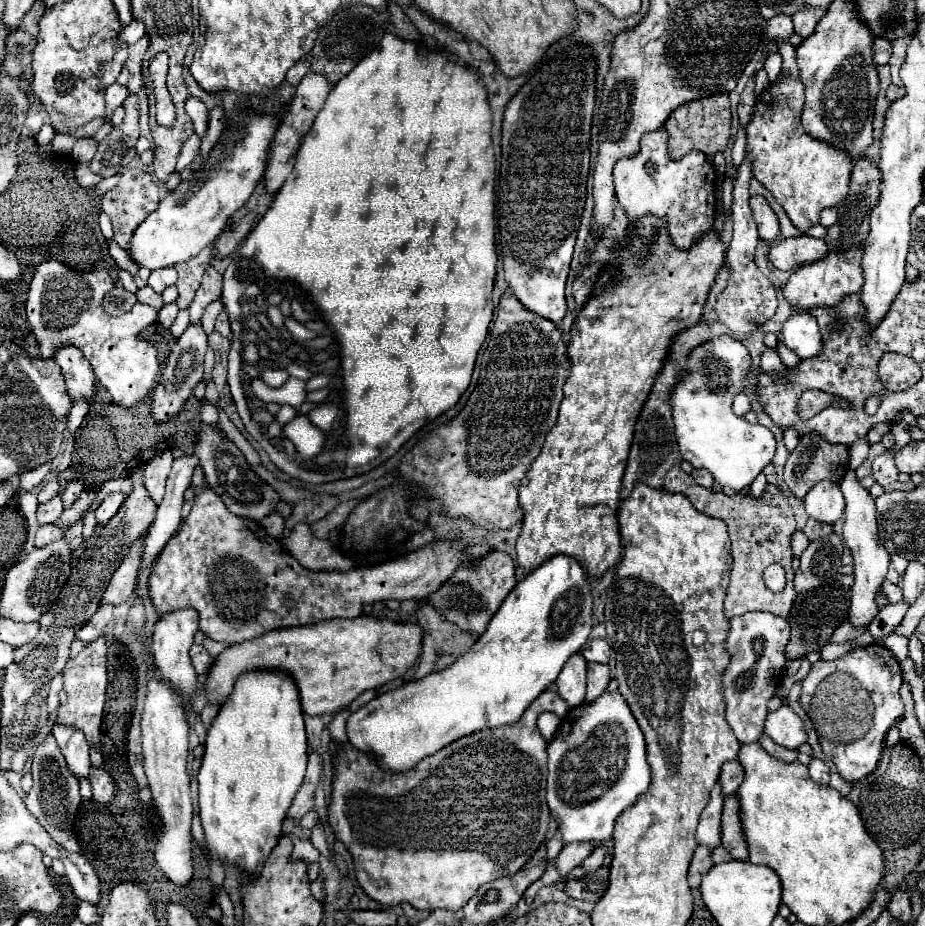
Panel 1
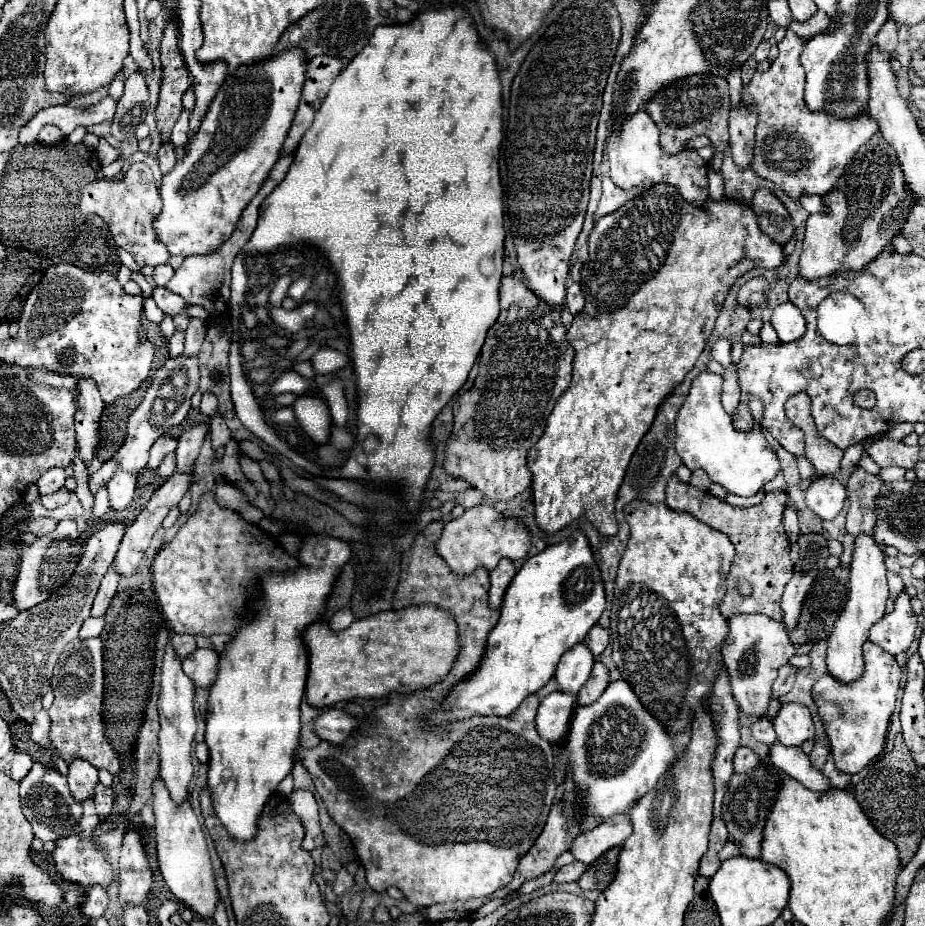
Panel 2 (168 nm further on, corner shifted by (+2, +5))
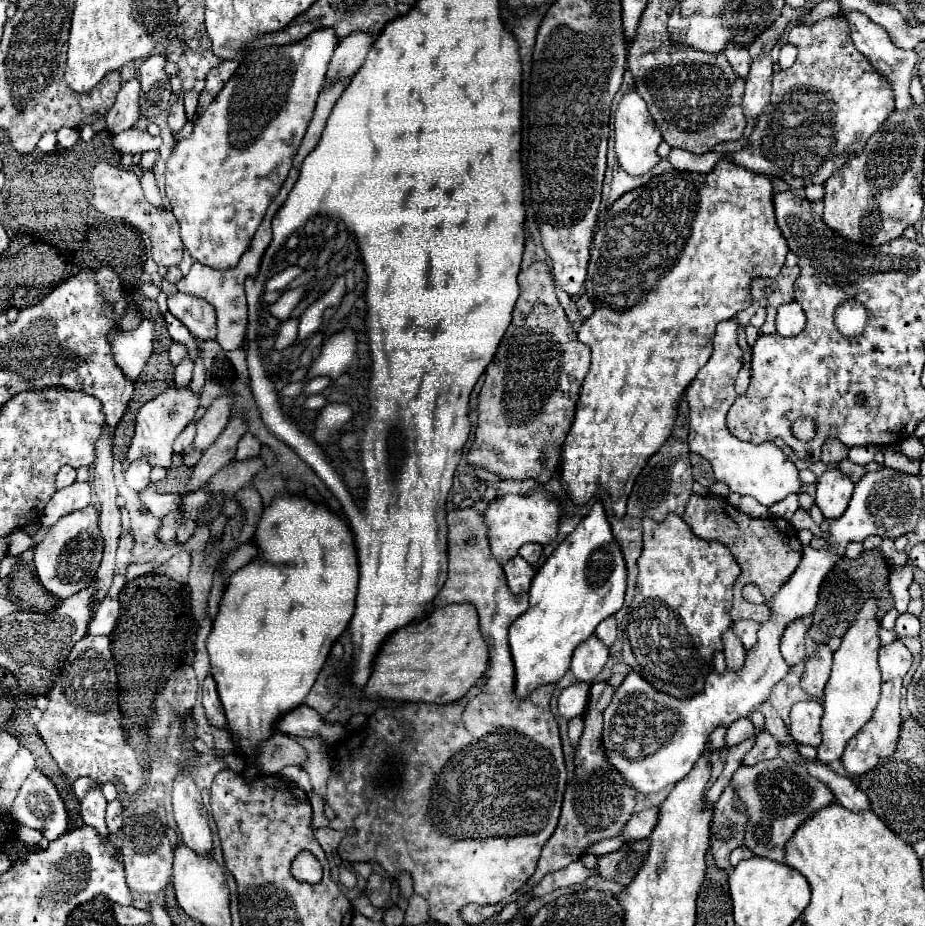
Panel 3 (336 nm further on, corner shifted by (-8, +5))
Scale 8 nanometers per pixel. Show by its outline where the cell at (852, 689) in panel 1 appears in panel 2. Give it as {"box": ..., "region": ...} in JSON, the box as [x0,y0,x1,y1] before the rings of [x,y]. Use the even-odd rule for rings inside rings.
{"box":[813,641,901,773],"region":[[[867,641],[863,645],[865,673],[853,681],[853,685],[841,685],[837,677],[825,673],[813,685],[813,703],[817,705],[819,719],[825,727],[825,735],[831,745],[835,765],[843,773],[859,773],[871,759],[883,753],[885,735],[895,711],[895,699],[901,683],[901,669],[893,655]]]}

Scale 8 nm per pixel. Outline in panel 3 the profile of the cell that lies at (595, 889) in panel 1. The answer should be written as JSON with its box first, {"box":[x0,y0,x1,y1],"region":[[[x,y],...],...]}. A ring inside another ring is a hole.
{"box":[597,839,651,885],"region":[[[639,839],[639,841],[627,843],[625,847],[621,847],[615,853],[601,855],[597,873],[603,879],[613,879],[621,885],[629,885],[635,879],[637,869],[647,861],[649,847],[651,847],[649,839]],[[637,863],[639,863],[639,867],[637,867]]]}

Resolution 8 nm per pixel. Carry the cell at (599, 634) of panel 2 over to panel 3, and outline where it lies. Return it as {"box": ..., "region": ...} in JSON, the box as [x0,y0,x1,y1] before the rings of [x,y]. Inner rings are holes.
{"box":[595,615,615,647],"region":[[[611,615],[611,617],[607,617],[607,619],[603,619],[599,625],[597,625],[597,629],[595,629],[595,635],[607,645],[607,647],[611,647],[613,643],[615,643],[615,617]]]}

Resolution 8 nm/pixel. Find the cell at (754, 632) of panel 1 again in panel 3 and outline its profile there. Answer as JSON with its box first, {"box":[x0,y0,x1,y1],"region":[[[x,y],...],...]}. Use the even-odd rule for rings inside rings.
{"box":[733,619,759,649],"region":[[[743,619],[743,621],[733,623],[733,631],[743,641],[745,649],[751,649],[757,643],[757,629],[759,629],[759,623],[755,623],[755,621]]]}

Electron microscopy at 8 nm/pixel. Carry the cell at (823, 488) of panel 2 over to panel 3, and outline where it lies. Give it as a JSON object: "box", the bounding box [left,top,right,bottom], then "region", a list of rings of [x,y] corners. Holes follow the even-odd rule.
{"box":[815,469,851,519],"region":[[[829,469],[817,481],[815,503],[825,515],[825,519],[837,519],[847,509],[851,493],[851,479],[839,469]]]}

